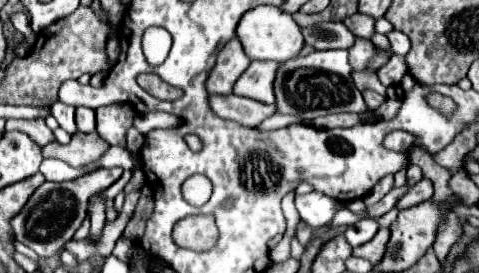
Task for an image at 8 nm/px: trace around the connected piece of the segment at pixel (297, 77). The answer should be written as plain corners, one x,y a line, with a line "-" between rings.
321,50
321,52
311,52
309,56
303,56
303,58
291,58
291,60
283,62
275,74
273,90
275,90
275,98
277,98
277,102
275,102
277,112
293,114
303,120
315,120
319,116
337,114
337,112
355,112
355,114
367,112
363,96
353,86
353,80
351,80
351,66
347,60
347,50

